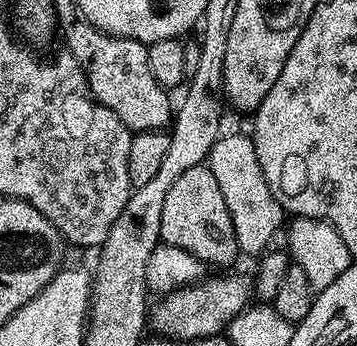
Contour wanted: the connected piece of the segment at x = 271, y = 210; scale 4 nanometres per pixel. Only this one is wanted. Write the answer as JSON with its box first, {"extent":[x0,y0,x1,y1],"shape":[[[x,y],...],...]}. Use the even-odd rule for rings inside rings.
{"extent":[208,134,284,256],"shape":[[[223,134],[212,145],[208,165],[220,185],[220,193],[224,193],[224,205],[228,205],[228,213],[232,217],[239,252],[243,256],[261,256],[273,244],[270,242],[274,234],[283,230],[284,212],[272,189],[268,189],[264,169],[260,169],[260,161],[256,157],[253,138],[249,134]]]}

